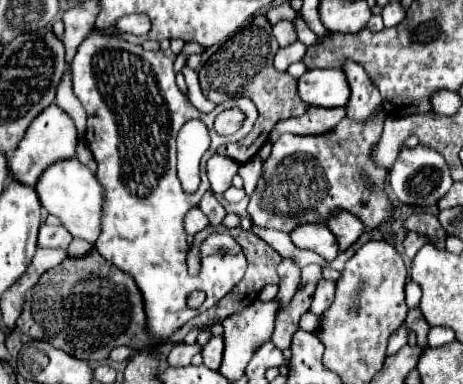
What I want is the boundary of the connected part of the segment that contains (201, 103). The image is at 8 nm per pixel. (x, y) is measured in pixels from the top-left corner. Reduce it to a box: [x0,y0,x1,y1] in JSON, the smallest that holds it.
[183,66,215,112]

